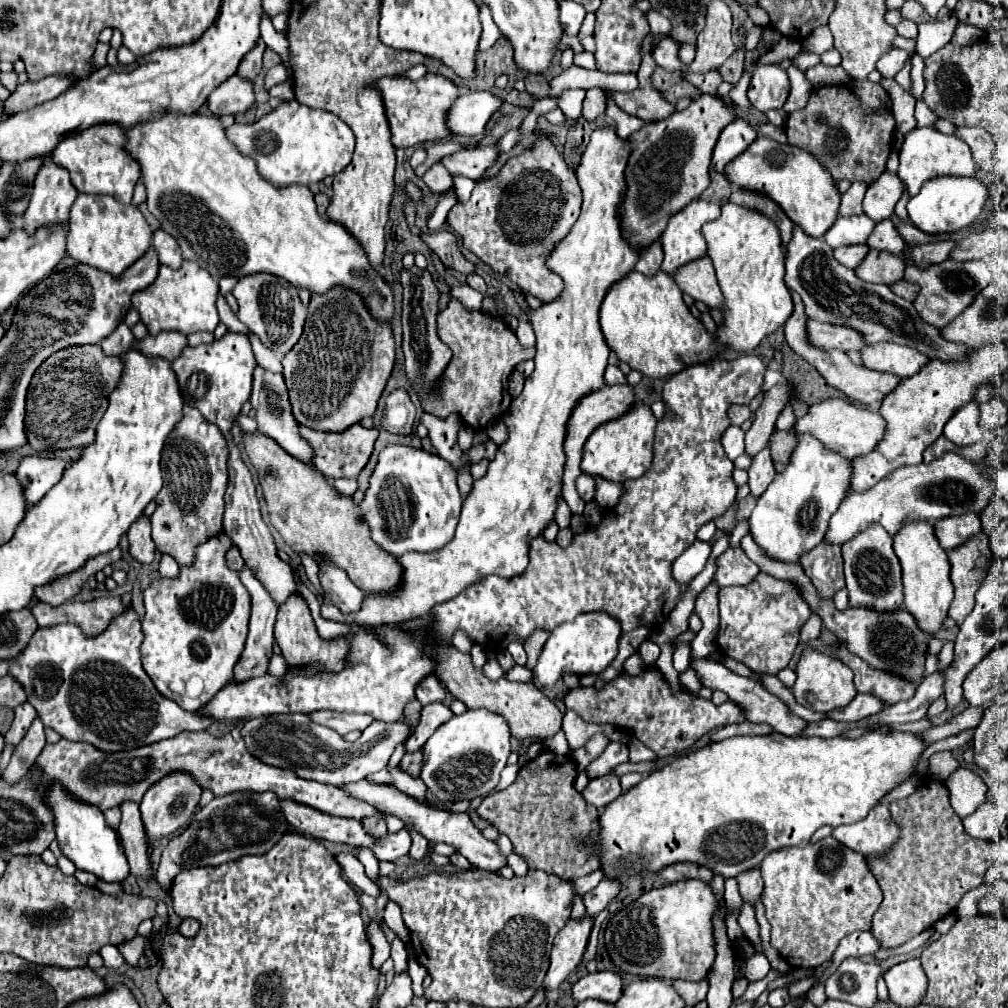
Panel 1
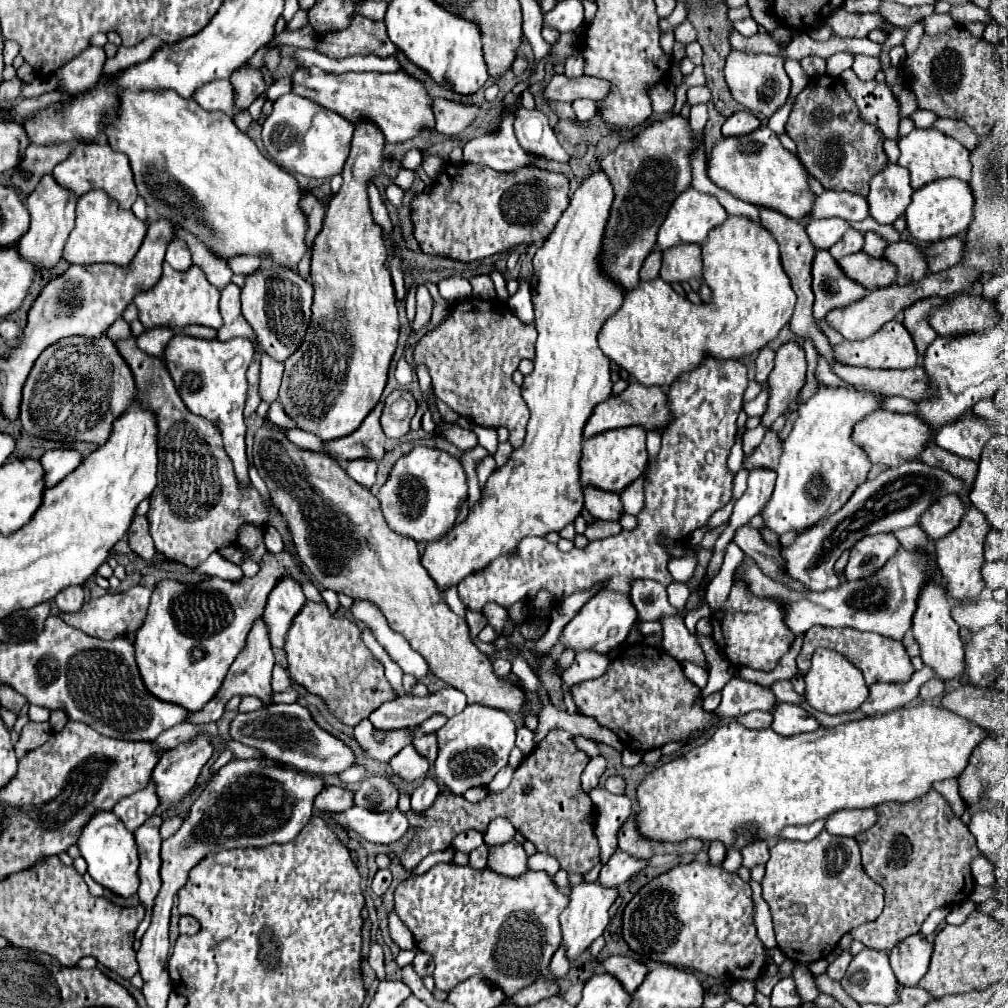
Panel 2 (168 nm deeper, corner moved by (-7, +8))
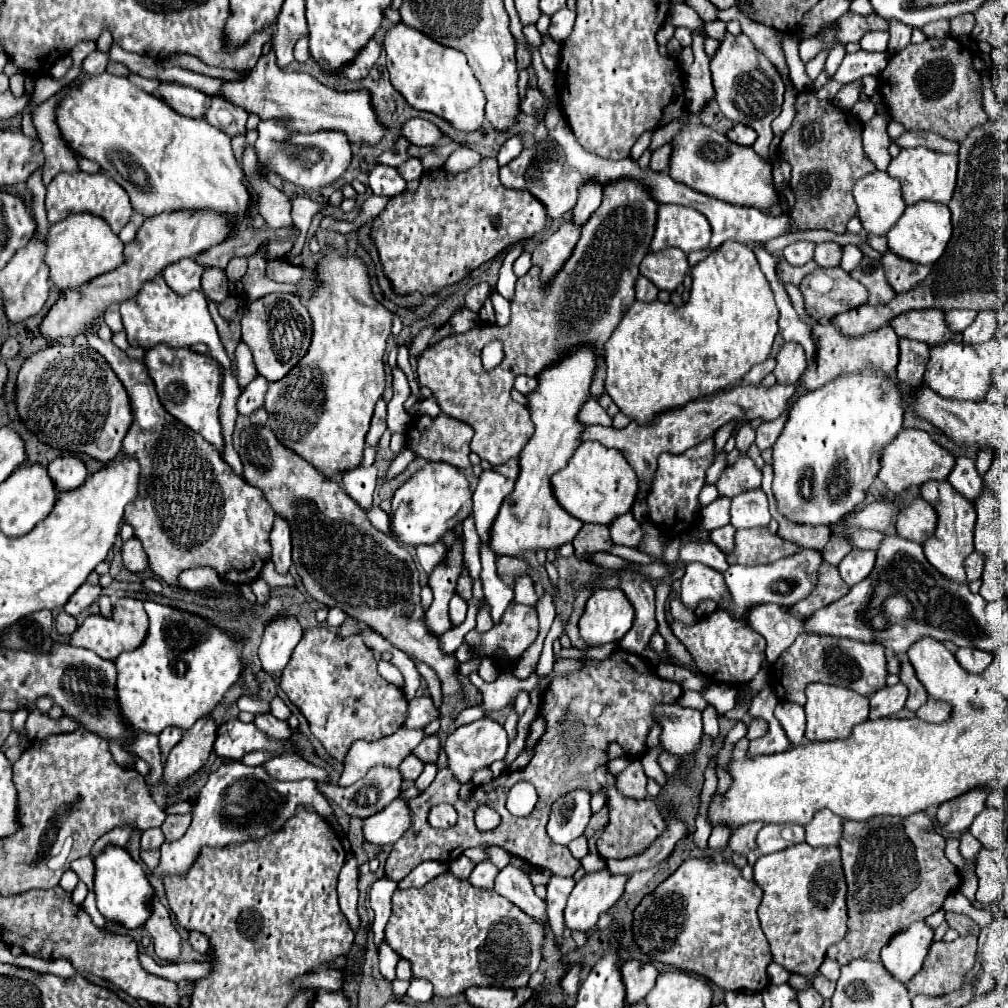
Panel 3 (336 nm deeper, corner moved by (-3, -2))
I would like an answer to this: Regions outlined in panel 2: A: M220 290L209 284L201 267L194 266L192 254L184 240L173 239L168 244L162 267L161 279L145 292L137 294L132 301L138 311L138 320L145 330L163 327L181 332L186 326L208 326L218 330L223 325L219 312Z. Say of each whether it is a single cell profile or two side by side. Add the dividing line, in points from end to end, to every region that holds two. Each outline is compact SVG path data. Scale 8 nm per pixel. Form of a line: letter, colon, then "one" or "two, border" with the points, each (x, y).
A: two, border (164, 262), (166, 261), (178, 271), (184, 271), (192, 265)

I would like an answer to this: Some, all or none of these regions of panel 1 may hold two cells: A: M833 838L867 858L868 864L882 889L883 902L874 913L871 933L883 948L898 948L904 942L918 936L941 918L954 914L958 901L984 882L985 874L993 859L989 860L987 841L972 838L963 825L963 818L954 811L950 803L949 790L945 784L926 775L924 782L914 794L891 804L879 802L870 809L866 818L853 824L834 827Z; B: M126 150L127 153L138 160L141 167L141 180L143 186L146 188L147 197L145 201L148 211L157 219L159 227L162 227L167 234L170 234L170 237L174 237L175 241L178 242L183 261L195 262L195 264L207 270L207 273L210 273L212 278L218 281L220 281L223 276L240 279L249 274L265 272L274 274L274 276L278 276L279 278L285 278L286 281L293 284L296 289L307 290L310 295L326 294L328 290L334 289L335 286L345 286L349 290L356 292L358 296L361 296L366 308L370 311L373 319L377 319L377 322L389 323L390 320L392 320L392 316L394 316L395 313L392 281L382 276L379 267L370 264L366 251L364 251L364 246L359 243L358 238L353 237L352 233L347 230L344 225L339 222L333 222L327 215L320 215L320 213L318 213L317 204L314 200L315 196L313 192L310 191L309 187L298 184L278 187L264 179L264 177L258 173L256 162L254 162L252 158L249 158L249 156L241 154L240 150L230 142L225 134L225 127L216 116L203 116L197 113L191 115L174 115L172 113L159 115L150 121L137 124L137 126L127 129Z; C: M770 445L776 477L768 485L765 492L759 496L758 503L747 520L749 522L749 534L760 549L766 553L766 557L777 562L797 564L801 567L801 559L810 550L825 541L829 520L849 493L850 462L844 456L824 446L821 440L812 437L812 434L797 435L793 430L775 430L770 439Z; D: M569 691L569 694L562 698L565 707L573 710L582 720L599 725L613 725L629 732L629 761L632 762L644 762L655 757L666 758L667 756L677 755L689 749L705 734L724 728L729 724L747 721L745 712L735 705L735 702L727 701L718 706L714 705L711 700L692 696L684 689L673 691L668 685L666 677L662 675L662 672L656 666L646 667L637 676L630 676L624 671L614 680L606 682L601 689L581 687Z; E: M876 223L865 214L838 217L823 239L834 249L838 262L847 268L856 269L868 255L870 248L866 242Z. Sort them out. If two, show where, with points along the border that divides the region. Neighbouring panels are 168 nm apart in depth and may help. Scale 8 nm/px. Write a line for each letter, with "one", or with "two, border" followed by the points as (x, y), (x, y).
A: two, border (889, 805), (890, 816), (899, 825), (900, 835), (884, 857), (867, 859)
B: one
C: two, border (797, 435), (796, 445), (790, 454), (789, 461), (782, 471), (776, 473)
D: two, border (630, 736), (632, 735), (641, 740), (655, 756)
E: two, border (865, 244), (856, 243), (834, 249)

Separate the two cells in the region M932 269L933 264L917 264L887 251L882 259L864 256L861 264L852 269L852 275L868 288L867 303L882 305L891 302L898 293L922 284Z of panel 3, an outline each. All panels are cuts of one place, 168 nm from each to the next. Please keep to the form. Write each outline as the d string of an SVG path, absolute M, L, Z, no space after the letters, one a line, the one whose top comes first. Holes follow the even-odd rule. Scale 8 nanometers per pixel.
M892 251L882 254L882 263L889 284L892 284L898 293L907 292L909 289L922 284L922 281L925 281L933 269L933 264L910 262L910 260L901 259L901 256L897 256Z
M864 256L861 264L852 269L852 275L868 288L869 298L867 303L869 304L888 304L897 297L898 292L895 291L892 284L889 284L882 259Z

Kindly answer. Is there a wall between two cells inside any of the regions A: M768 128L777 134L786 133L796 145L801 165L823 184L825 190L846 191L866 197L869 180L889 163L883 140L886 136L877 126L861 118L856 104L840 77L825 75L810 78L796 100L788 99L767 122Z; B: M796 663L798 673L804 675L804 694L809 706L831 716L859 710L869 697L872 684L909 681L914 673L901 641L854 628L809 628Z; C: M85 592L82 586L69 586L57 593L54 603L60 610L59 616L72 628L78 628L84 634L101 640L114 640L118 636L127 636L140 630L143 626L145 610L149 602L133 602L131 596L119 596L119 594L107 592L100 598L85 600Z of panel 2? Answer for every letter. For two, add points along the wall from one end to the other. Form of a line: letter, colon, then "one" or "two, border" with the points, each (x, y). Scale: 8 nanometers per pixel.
A: two, border (793, 100), (784, 126), (786, 132)
B: two, border (803, 674), (809, 669), (812, 653), (824, 646), (846, 657), (862, 673), (869, 687)
C: two, border (85, 600), (78, 610), (60, 613)

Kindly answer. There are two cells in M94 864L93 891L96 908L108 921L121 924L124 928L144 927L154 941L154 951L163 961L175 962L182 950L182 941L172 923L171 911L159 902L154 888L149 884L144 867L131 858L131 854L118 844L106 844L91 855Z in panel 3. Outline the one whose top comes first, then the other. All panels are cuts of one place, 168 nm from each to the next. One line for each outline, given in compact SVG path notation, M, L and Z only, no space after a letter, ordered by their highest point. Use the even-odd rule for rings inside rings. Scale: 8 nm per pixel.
M106 844L91 856L94 864L92 888L97 910L106 920L117 922L127 930L143 927L150 913L150 899L154 896L154 888L149 884L144 867L135 862L131 854L118 844Z
M158 896L150 899L150 913L143 927L154 941L154 951L163 961L175 962L182 950L182 941L172 923L171 911L159 902Z

